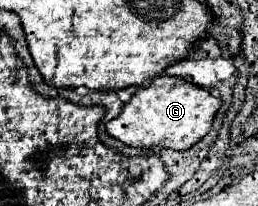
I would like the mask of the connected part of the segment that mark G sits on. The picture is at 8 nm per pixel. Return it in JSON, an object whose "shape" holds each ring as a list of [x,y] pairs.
{"shape":[[[157,76],[133,94],[121,114],[107,122],[105,130],[109,136],[135,148],[161,146],[171,150],[187,150],[209,132],[219,106],[221,98],[211,96],[209,90],[195,86],[193,82],[175,76]]]}

